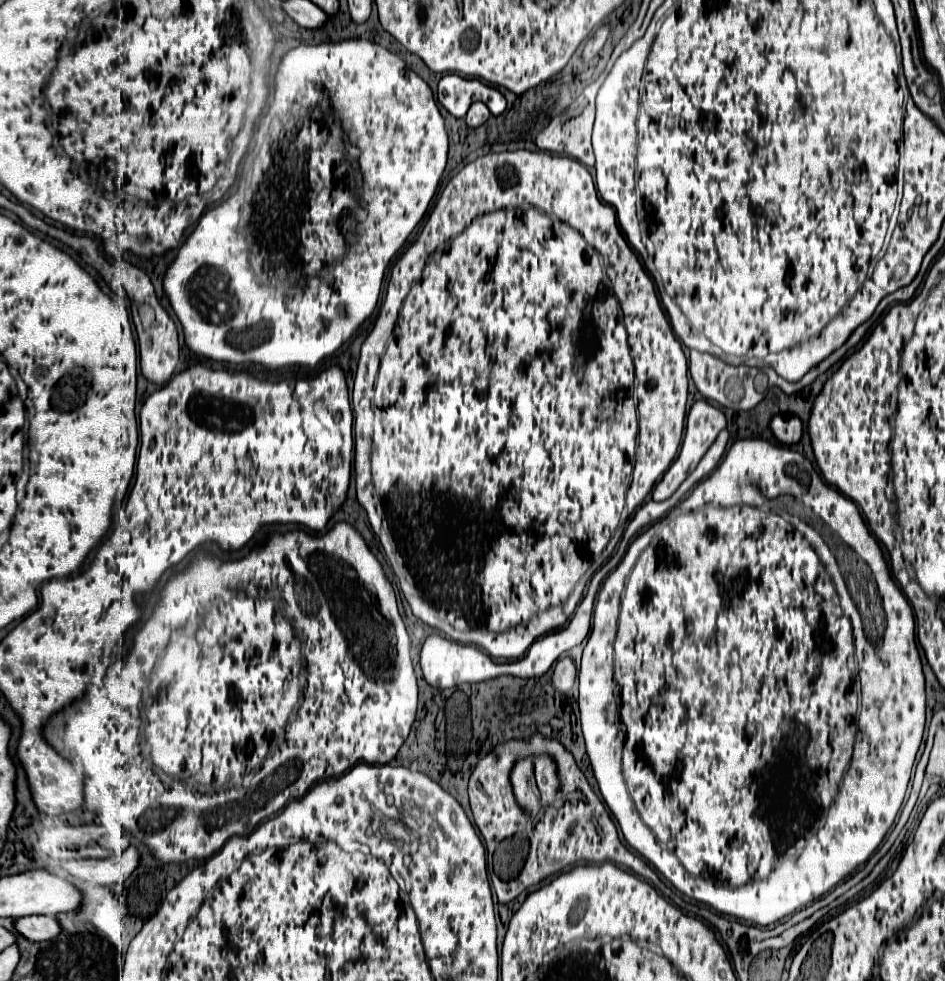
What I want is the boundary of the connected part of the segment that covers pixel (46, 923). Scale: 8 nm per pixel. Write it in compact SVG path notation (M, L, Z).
M50 915L20 917L16 921L16 929L30 941L48 941L48 939L54 939L62 931L58 919Z

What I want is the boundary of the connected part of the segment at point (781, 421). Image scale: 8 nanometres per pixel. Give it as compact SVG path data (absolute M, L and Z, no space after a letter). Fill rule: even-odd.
M790 413L776 415L776 417L770 421L770 427L772 427L774 437L776 437L780 443L786 443L786 445L798 443L798 441L802 439L802 431L804 431L800 417L790 415Z

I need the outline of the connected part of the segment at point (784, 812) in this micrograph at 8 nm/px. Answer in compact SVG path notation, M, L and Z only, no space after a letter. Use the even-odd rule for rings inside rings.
M762 437L734 441L714 473L710 473L702 483L698 483L690 496L672 509L666 517L651 525L633 540L617 568L606 577L602 589L598 591L596 607L594 607L594 625L592 625L588 643L584 647L578 679L580 679L578 707L580 707L580 725L584 729L582 733L586 741L586 753L588 753L594 777L598 781L600 793L608 809L616 817L626 843L632 849L636 849L640 855L644 855L648 863L654 865L686 897L706 903L714 907L718 913L732 915L732 917L738 917L738 919L744 919L748 923L762 925L762 927L774 925L782 921L784 917L796 913L798 909L804 909L812 901L820 899L824 893L834 889L840 881L844 881L852 871L856 871L860 865L864 865L872 857L872 853L880 847L882 839L886 837L888 829L892 827L900 811L900 805L904 801L906 787L910 781L910 771L912 771L916 753L922 743L924 723L926 723L926 691L924 691L922 661L920 661L920 653L916 645L914 613L912 613L908 599L904 597L904 593L898 589L898 585L894 583L890 575L880 543L870 533L854 501L850 501L842 493L838 493L834 487L824 483L818 471L814 469L814 465L804 455L800 455L798 451L784 449L784 445L773 441L771 443ZM828 535L840 539L842 543L846 543L858 553L854 553L852 549L844 547L838 541L832 541L832 545L836 545L832 549L836 555L834 557L828 547ZM872 577L876 579L884 609L876 605L876 585L872 583ZM840 607L842 611L844 607L856 607L868 643L876 649L882 661L888 661L888 667L884 667L882 677L874 677L876 681L872 683L870 689L862 687L860 717L858 717L858 691L856 691L858 669L854 661L854 637L852 637L854 625L850 625L848 613L844 613L846 617L842 619ZM776 763L780 765L780 771L760 771L760 769L772 769L772 765ZM800 827L804 831L804 839L800 839L800 833L798 833L798 839L794 839L794 829L800 829Z

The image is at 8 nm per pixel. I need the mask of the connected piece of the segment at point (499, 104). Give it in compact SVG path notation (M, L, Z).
M444 75L438 83L438 101L452 113L454 117L464 117L468 107L474 101L482 101L488 105L492 115L500 115L506 109L504 95L478 79L464 79L460 75Z

